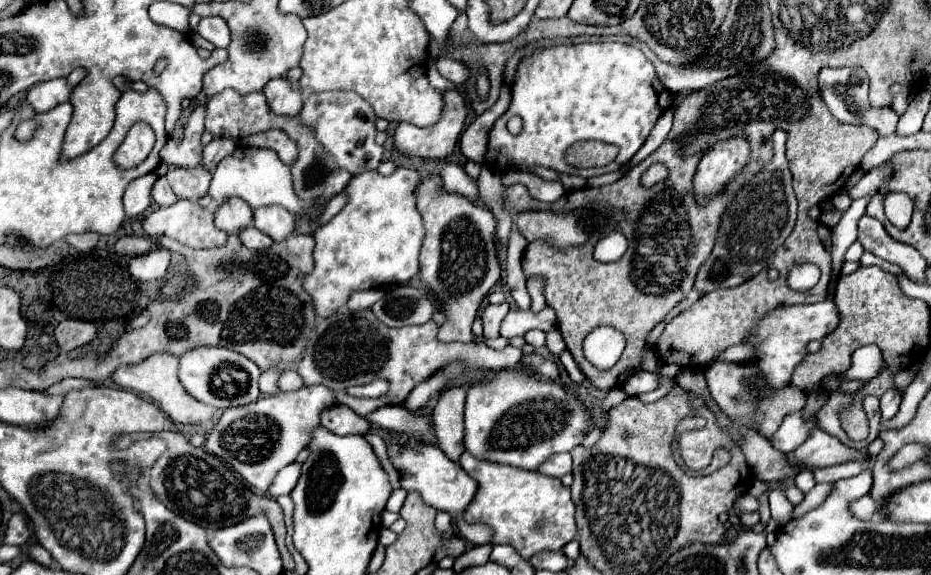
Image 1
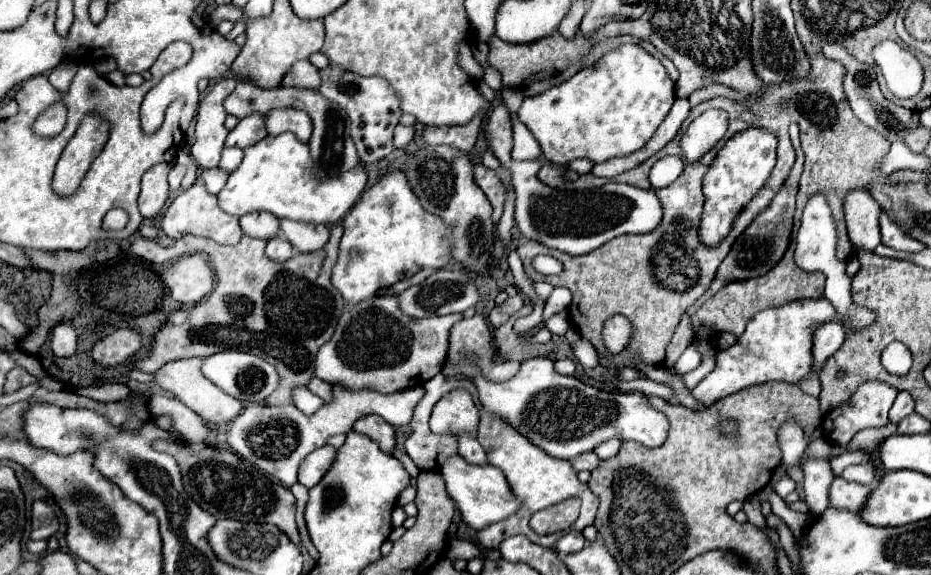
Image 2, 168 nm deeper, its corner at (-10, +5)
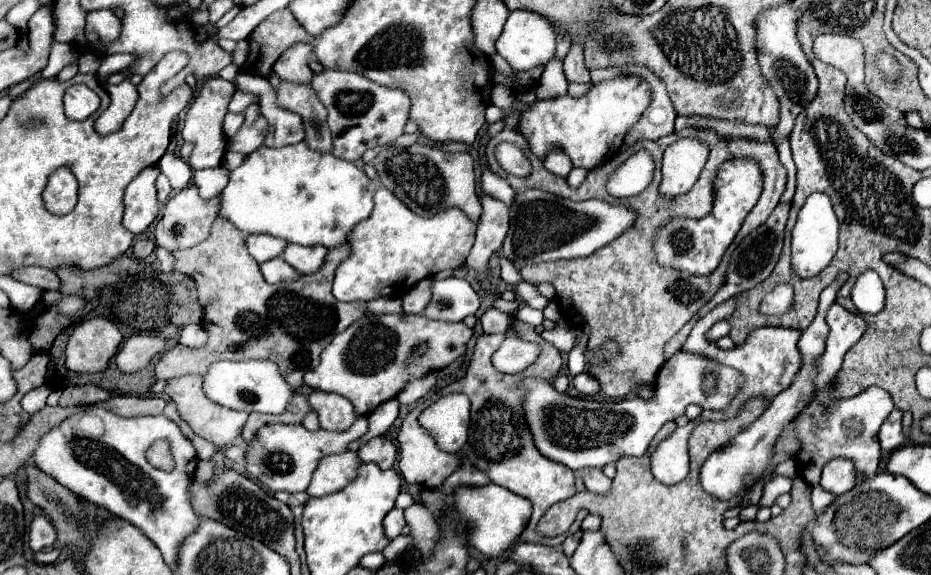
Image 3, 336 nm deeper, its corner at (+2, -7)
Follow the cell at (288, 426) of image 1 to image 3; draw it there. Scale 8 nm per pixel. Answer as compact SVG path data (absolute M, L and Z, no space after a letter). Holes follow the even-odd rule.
M359 416L349 430L343 432L329 432L329 430L307 430L301 424L271 424L263 426L255 438L247 444L245 452L245 470L251 480L259 482L261 486L273 490L273 492L305 492L305 488L311 482L313 468L317 466L317 460L327 454L345 452L347 444L353 440L359 440L369 428L367 416Z

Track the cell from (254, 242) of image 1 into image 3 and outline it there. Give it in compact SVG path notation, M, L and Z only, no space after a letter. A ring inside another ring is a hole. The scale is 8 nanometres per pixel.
M277 256L275 260L267 260L261 266L261 274L267 282L285 282L285 280L295 280L299 276L299 272L295 272L281 256Z

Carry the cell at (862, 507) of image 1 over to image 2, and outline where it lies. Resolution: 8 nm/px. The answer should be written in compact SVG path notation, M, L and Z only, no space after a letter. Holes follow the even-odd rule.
M835 478L829 486L829 506L849 512L859 512L865 506L865 500L871 494L871 486L849 482L843 478Z

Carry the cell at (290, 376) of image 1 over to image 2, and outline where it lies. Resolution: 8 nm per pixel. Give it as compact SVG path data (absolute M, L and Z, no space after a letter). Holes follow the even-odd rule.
M311 378L311 382L309 382L309 386L307 386L307 388L309 388L313 394L321 396L325 402L333 398L333 386L331 386L329 382L321 380L321 378Z

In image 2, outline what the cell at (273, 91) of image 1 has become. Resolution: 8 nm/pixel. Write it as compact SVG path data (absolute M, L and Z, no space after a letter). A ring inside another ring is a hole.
M299 60L285 74L281 84L283 86L297 86L297 88L319 88L321 74L319 74L319 68L313 66L309 60Z

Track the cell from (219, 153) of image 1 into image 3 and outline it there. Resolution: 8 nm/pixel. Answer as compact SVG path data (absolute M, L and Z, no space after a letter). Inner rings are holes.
M253 104L245 110L245 122L237 130L237 134L231 138L231 142L227 142L227 150L241 152L241 154L255 152L257 148L263 146L265 132L267 132L265 118L259 114L259 106Z

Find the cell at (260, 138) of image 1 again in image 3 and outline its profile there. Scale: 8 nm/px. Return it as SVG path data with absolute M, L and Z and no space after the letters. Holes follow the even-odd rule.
M237 74L235 86L245 92L259 94L259 106L261 114L269 122L269 132L265 138L265 146L289 146L304 140L305 130L303 121L298 114L277 108L275 104L275 90L269 84L269 80L261 76L249 76L249 74Z

